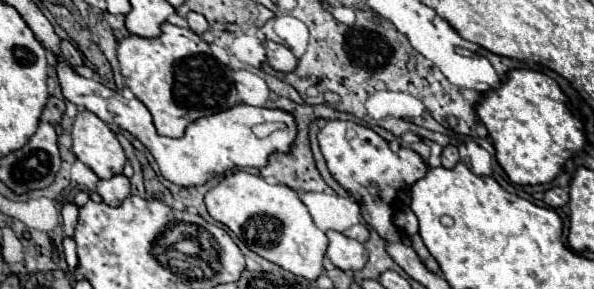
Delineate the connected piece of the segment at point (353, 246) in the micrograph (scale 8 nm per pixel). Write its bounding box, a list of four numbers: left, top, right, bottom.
[327,231,367,271]

